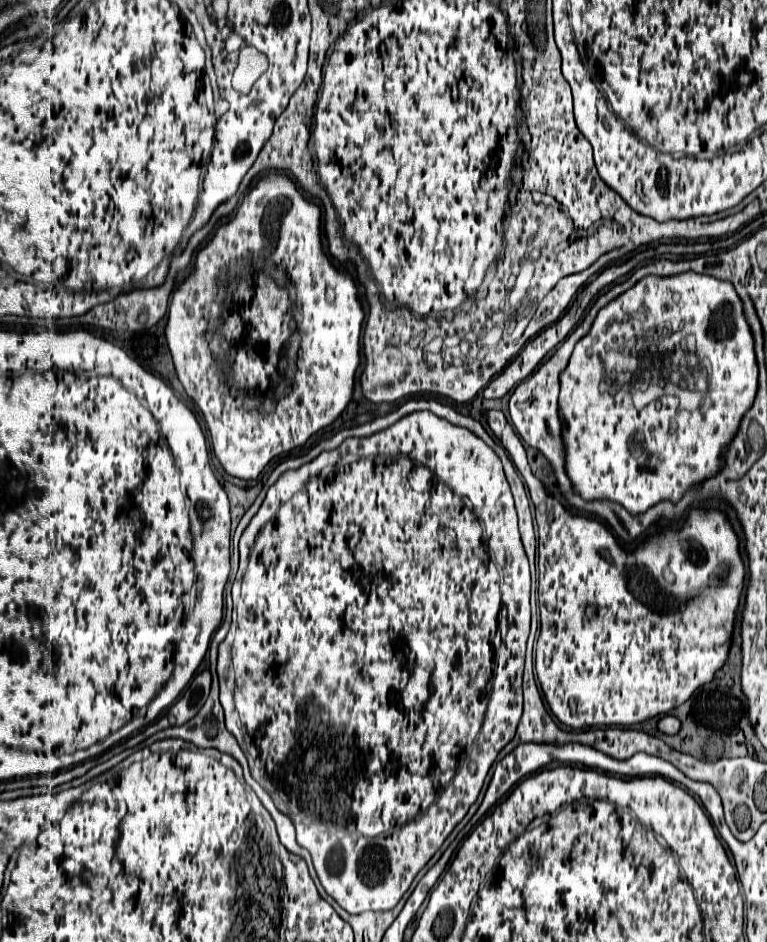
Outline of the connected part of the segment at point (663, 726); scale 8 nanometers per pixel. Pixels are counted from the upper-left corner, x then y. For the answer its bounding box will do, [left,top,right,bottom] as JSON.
[658,715,680,735]

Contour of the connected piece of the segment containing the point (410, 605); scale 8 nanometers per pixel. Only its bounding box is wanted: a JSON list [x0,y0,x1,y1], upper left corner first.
[217,411,531,915]

